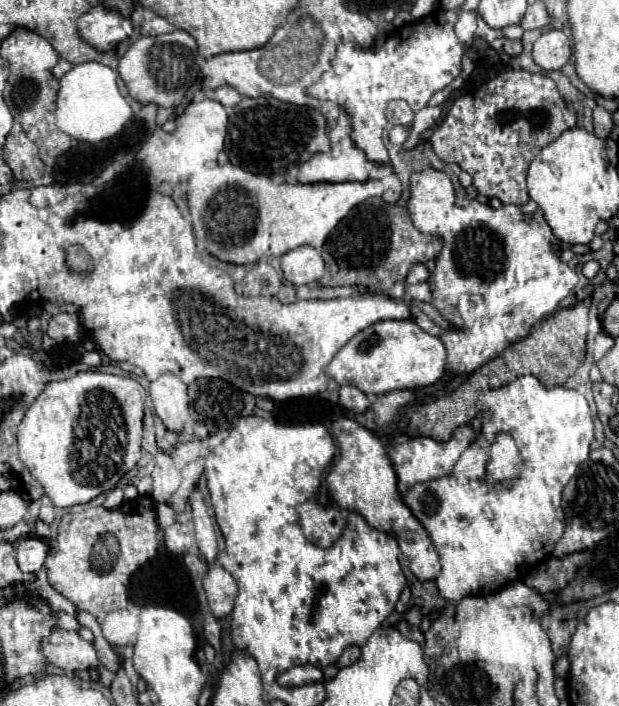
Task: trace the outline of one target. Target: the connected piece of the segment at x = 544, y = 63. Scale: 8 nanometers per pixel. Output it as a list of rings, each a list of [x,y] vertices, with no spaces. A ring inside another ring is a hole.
[[[548,30],[534,42],[532,56],[540,68],[560,70],[572,56],[572,42],[562,30]]]

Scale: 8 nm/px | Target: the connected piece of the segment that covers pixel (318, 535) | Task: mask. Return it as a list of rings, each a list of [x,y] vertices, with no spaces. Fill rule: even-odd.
[[[304,502],[296,510],[300,516],[302,528],[310,532],[316,544],[322,548],[332,546],[346,526],[346,518],[342,518],[340,510],[334,506],[326,508],[316,502]]]

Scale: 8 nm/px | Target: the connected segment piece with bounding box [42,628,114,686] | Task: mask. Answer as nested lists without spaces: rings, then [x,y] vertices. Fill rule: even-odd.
[[[56,628],[42,642],[42,654],[48,658],[50,664],[54,664],[66,672],[94,668],[104,686],[110,686],[110,682],[114,680],[114,674],[110,670],[106,670],[102,666],[102,662],[98,660],[92,642],[82,640],[78,632],[68,632],[68,630]]]

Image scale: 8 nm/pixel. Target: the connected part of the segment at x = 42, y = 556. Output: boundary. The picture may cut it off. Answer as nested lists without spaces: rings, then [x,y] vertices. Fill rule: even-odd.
[[[38,536],[20,538],[18,542],[18,566],[22,572],[38,572],[48,556],[48,544]]]

